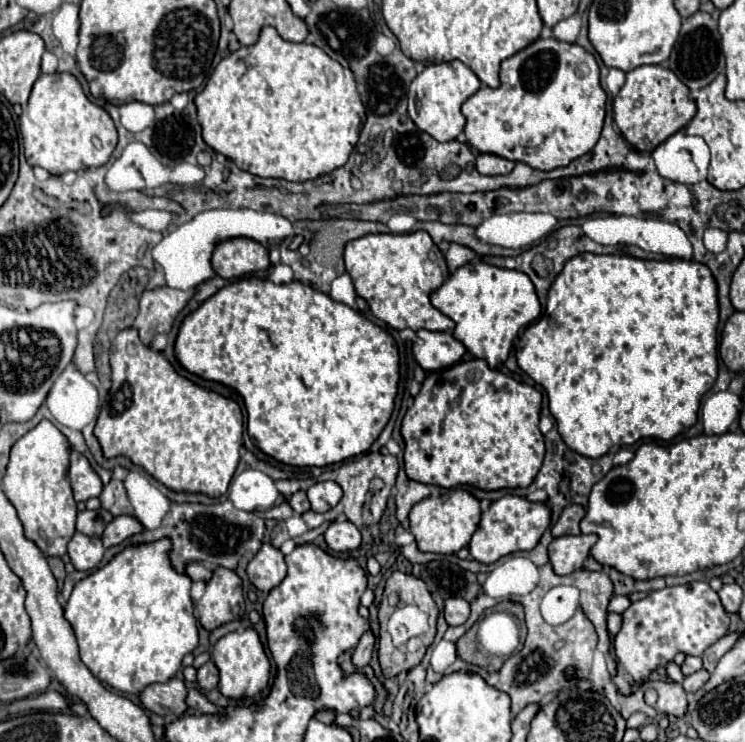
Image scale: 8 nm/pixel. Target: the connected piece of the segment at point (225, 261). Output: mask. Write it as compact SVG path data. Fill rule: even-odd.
M227 239L215 247L211 267L223 279L265 271L269 267L269 251L253 239Z

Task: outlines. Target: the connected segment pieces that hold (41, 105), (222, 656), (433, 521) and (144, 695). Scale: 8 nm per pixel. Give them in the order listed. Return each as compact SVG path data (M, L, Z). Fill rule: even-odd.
M71 73L41 75L31 91L29 105L19 117L19 131L27 163L53 173L105 165L117 145L117 129L109 113L91 103Z
M247 627L245 631L233 631L223 635L215 645L213 645L213 653L211 653L213 663L219 669L221 675L221 683L219 689L225 697L231 699L245 699L245 697L253 697L257 695L269 681L269 659L263 651L261 639L257 635L257 631L253 627Z
M449 489L439 497L421 499L409 513L411 533L415 535L419 549L431 553L443 553L443 555L457 553L459 549L467 547L471 535L479 525L479 519L481 519L479 499L465 489Z
M173 677L165 683L151 683L139 693L139 701L145 709L161 717L179 717L185 713L185 683L179 677Z

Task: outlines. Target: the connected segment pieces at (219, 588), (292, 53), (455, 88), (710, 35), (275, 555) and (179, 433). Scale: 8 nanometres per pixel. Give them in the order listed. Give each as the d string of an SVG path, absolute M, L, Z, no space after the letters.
M215 567L213 577L207 581L205 595L197 601L197 615L207 631L241 617L245 609L241 579L235 571Z
M263 27L259 41L251 47L241 47L235 53L227 55L225 59L221 59L221 63L215 67L213 75L209 77L205 89L195 97L195 107L197 107L197 119L201 123L203 129L203 141L215 149L217 153L223 153L227 159L231 159L239 169L257 175L257 177L273 177L273 179L285 179L285 181L309 181L315 179L319 175L331 173L339 167L343 167L349 159L349 153L353 151L357 139L359 139L359 127L363 123L363 113L366 112L365 106L357 93L355 87L355 78L349 68L339 65L335 59L331 59L323 49L309 45L309 43L291 43L285 41L275 27Z
M449 61L449 63L437 63L425 67L411 83L409 87L409 117L413 123L429 133L437 141L453 141L465 127L465 117L461 113L463 101L467 101L477 89L481 87L481 81L477 75L461 61Z
M697 11L695 15L691 15L683 21L679 39L669 57L669 69L693 91L709 85L719 73L725 71L725 57L721 51L721 35L717 31L717 21L709 13Z
M265 543L257 553L255 557L249 561L247 565L247 575L249 575L249 581L269 593L273 587L277 587L285 575L287 575L287 565L285 565L285 559L283 559L283 553L273 547L271 543Z
M135 327L121 331L113 339L111 369L113 385L95 425L103 455L129 455L135 465L143 467L151 477L173 491L199 491L209 497L223 495L239 465L239 449L243 445L243 413L239 403L181 377L161 351L141 343Z

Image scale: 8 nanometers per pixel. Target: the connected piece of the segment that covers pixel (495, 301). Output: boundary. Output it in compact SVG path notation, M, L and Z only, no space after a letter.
M471 261L459 267L431 295L431 303L455 321L455 337L479 359L485 359L491 369L509 357L513 339L519 329L541 315L541 305L535 287L523 271L501 269L485 261Z

